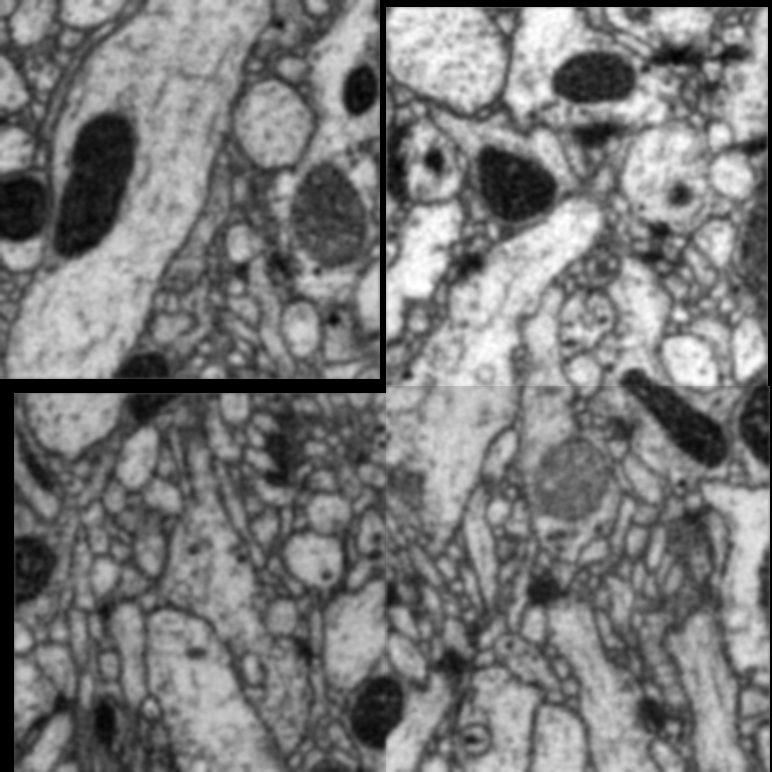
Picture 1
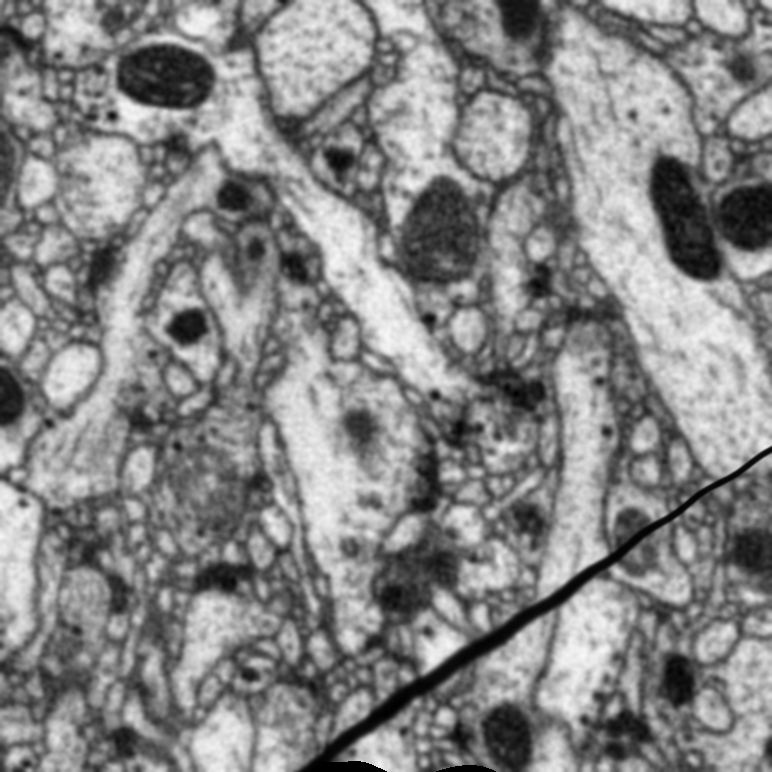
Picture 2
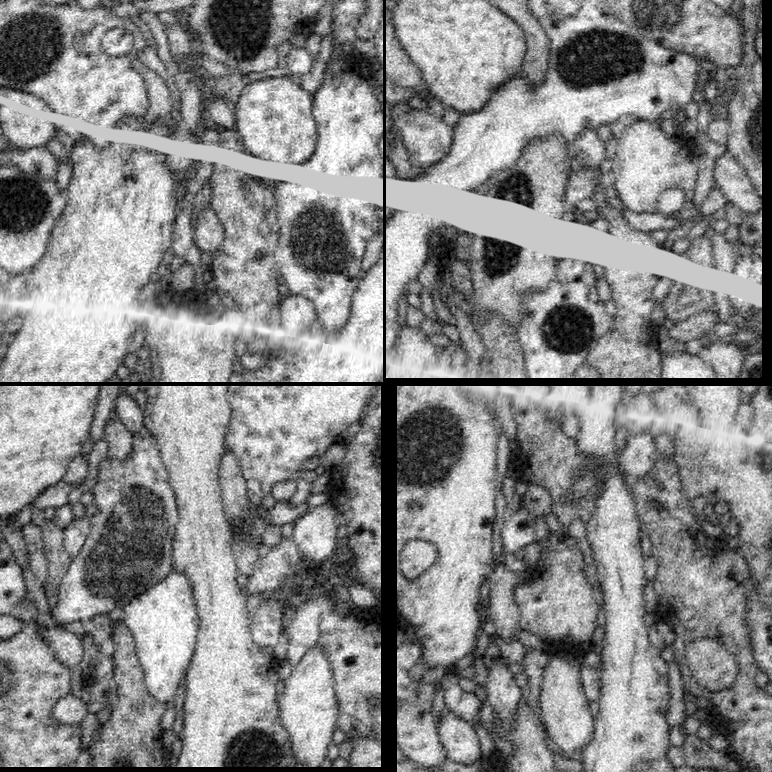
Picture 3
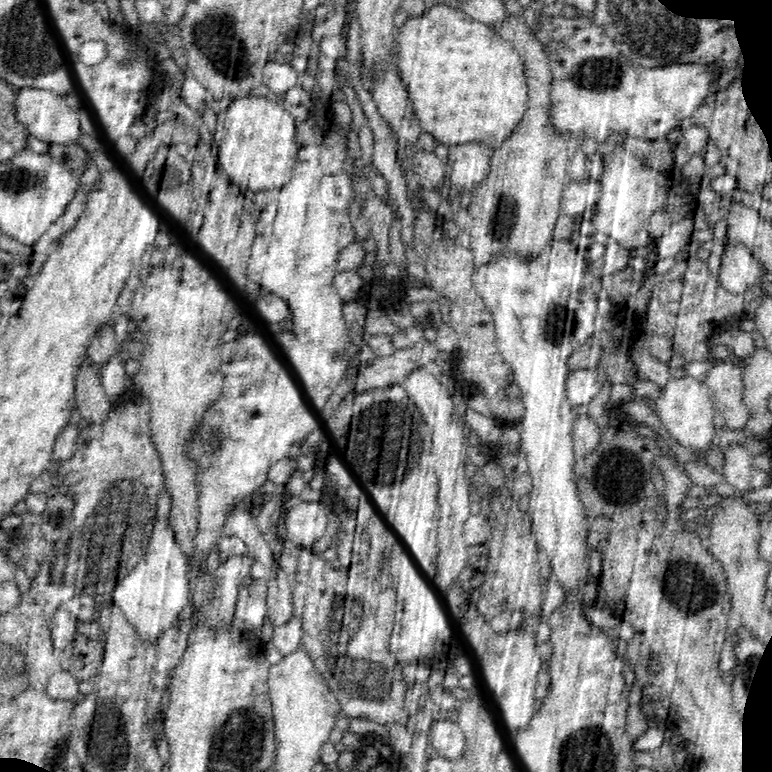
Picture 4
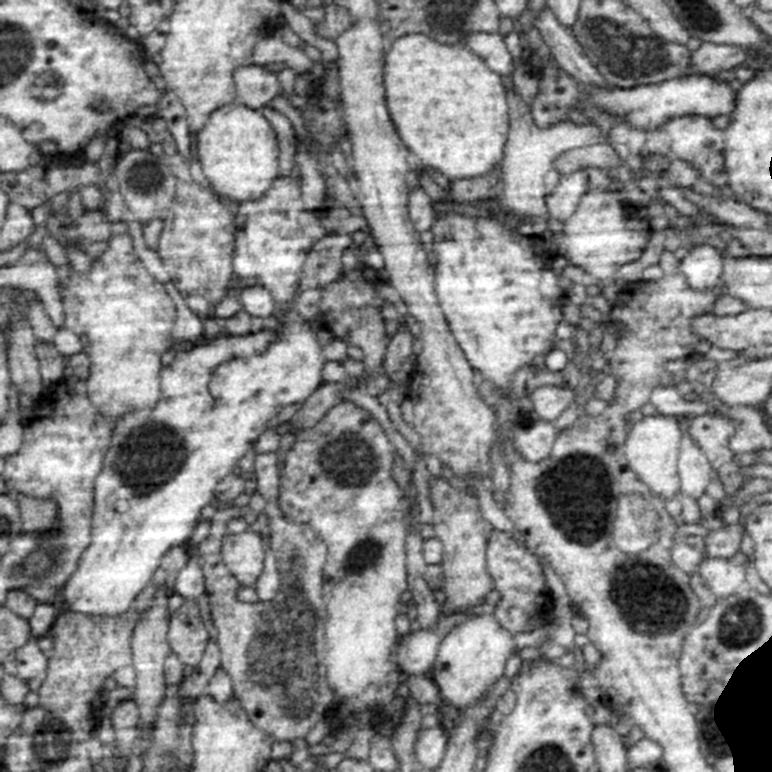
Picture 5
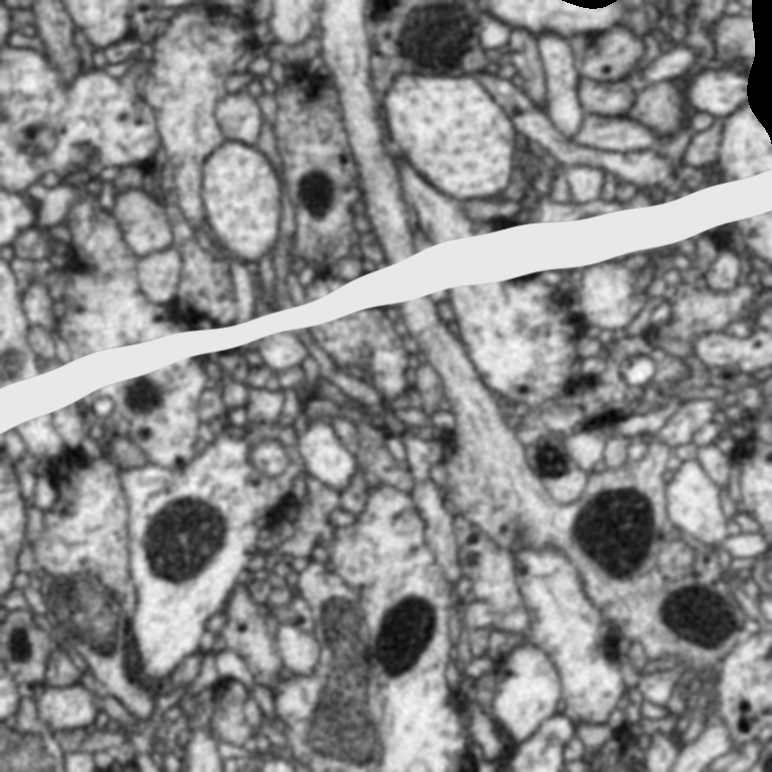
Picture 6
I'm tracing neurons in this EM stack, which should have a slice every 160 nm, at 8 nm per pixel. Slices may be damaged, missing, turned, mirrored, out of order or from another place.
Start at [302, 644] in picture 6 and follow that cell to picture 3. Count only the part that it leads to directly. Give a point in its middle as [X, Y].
[316, 536]

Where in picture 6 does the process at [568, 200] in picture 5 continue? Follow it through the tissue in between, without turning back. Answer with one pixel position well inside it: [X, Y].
[585, 180]

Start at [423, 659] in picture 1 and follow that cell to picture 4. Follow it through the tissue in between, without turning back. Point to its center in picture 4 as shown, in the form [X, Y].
[446, 737]

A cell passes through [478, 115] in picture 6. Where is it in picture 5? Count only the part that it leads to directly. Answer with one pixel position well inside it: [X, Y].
[452, 111]

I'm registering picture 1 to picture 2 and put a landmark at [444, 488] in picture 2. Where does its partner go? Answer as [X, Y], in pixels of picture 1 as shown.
[346, 486]

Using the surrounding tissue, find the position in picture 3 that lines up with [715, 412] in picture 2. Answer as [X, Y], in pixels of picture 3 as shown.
[59, 406]

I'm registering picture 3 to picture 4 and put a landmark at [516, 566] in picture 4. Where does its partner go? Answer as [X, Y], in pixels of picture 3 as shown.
[563, 569]

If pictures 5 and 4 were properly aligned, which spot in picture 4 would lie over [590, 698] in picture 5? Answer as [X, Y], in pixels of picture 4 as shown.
[630, 682]

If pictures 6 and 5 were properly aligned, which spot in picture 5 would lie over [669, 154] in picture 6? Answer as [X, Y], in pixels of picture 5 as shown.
[672, 158]

